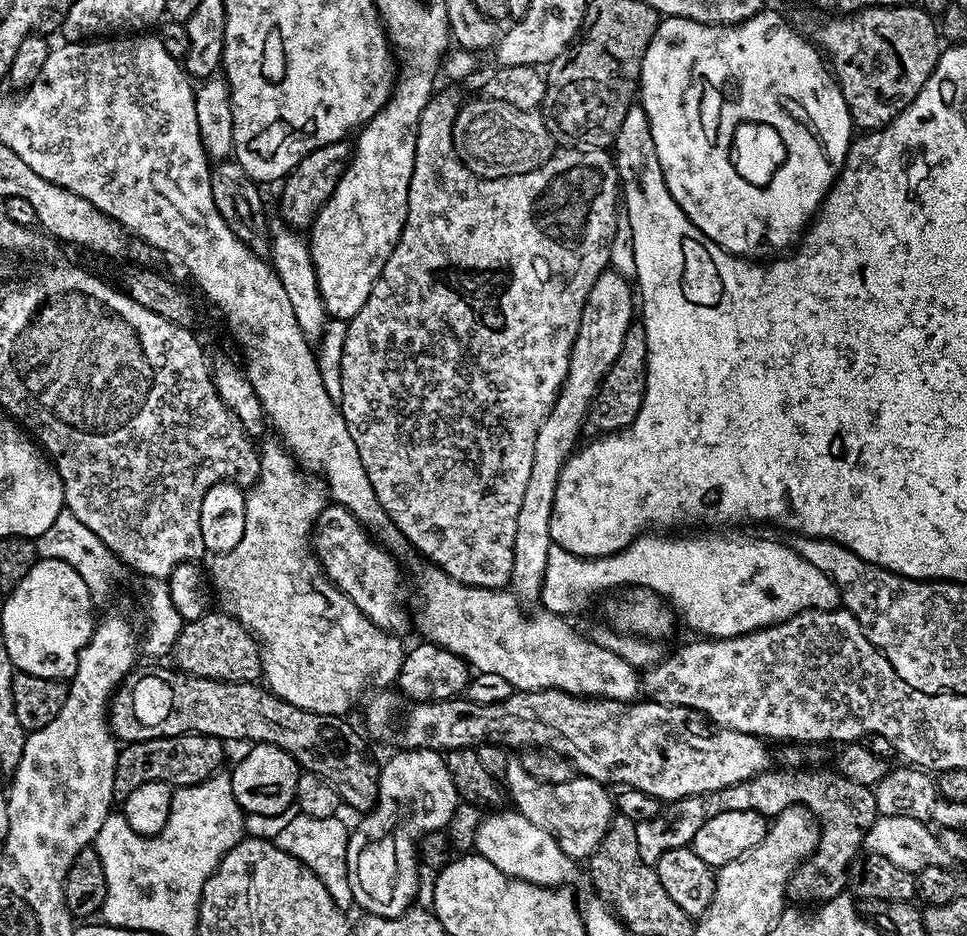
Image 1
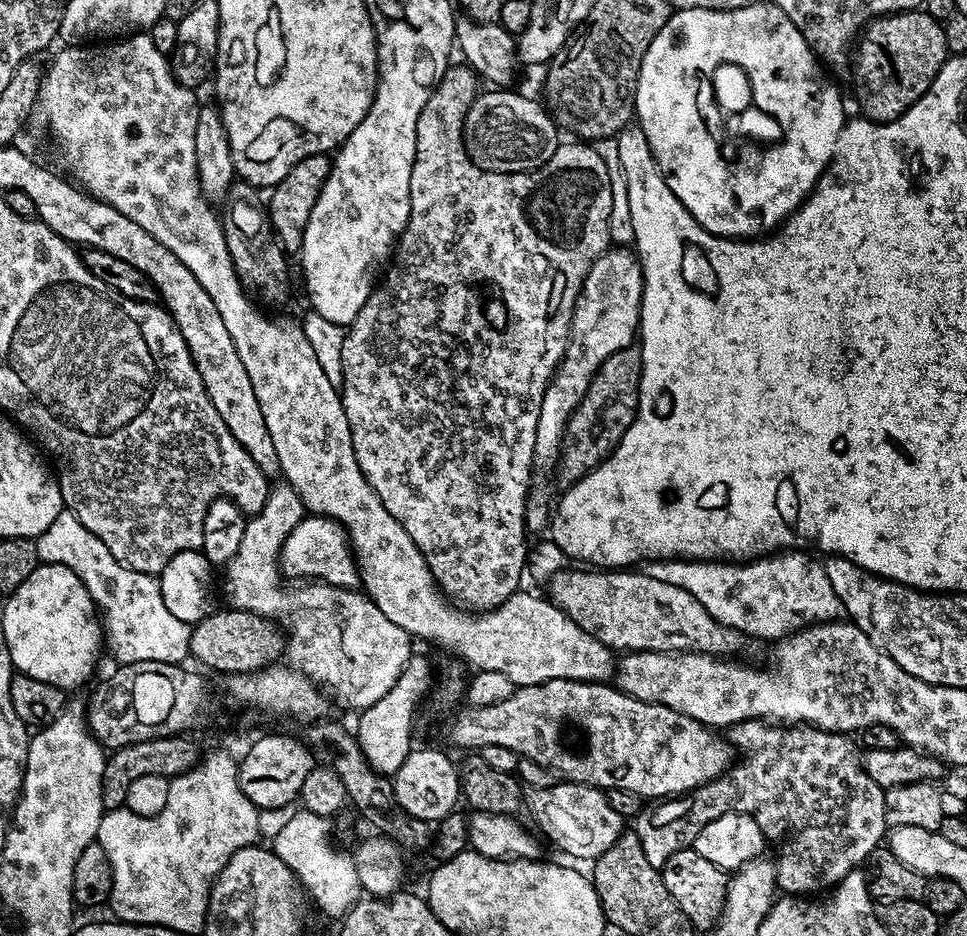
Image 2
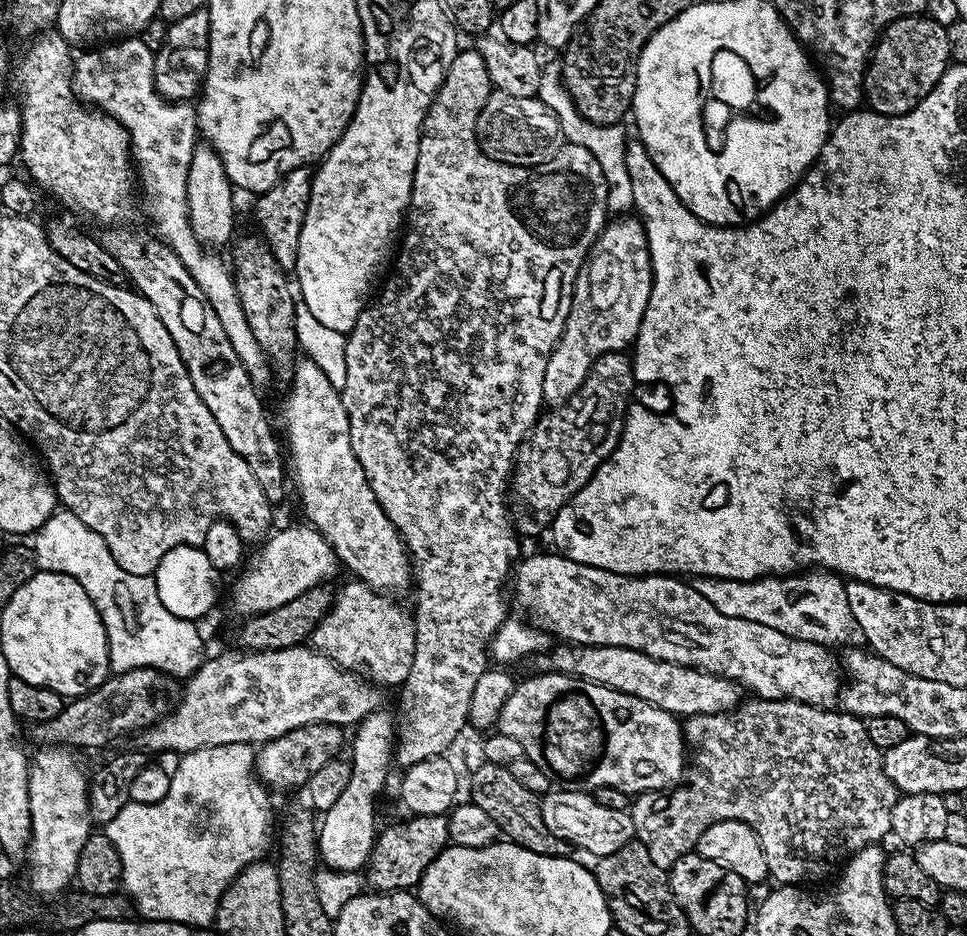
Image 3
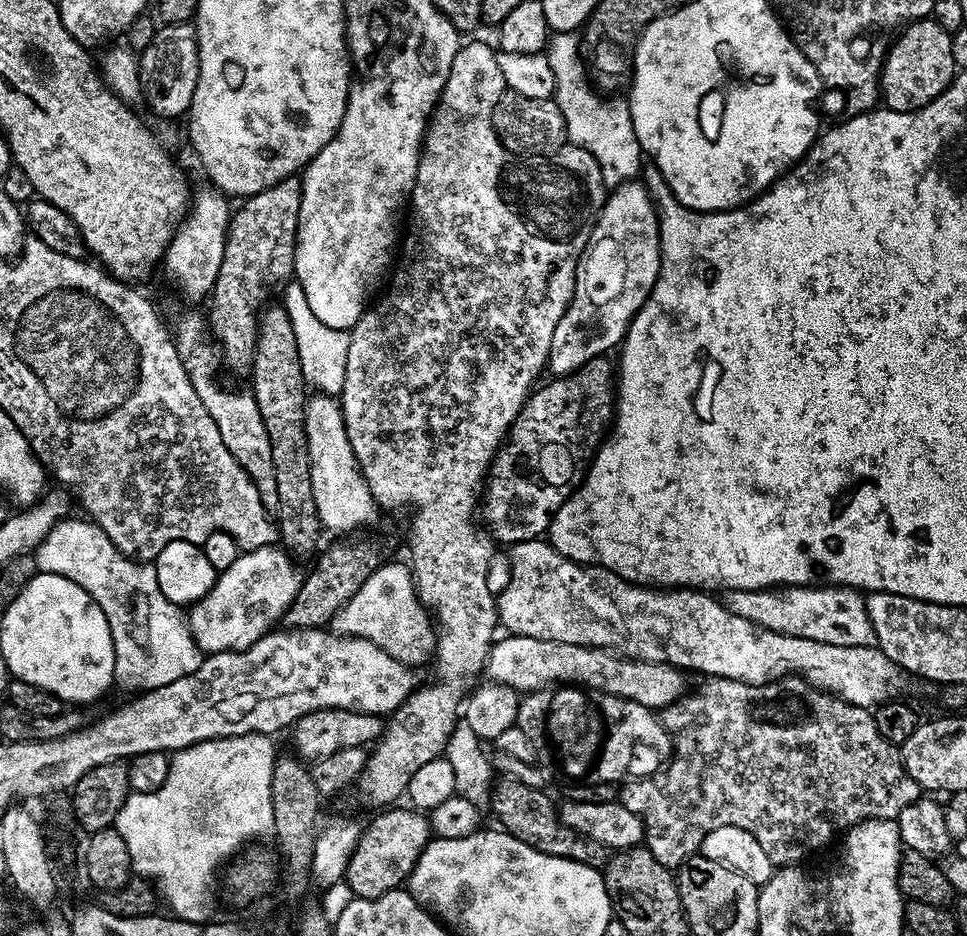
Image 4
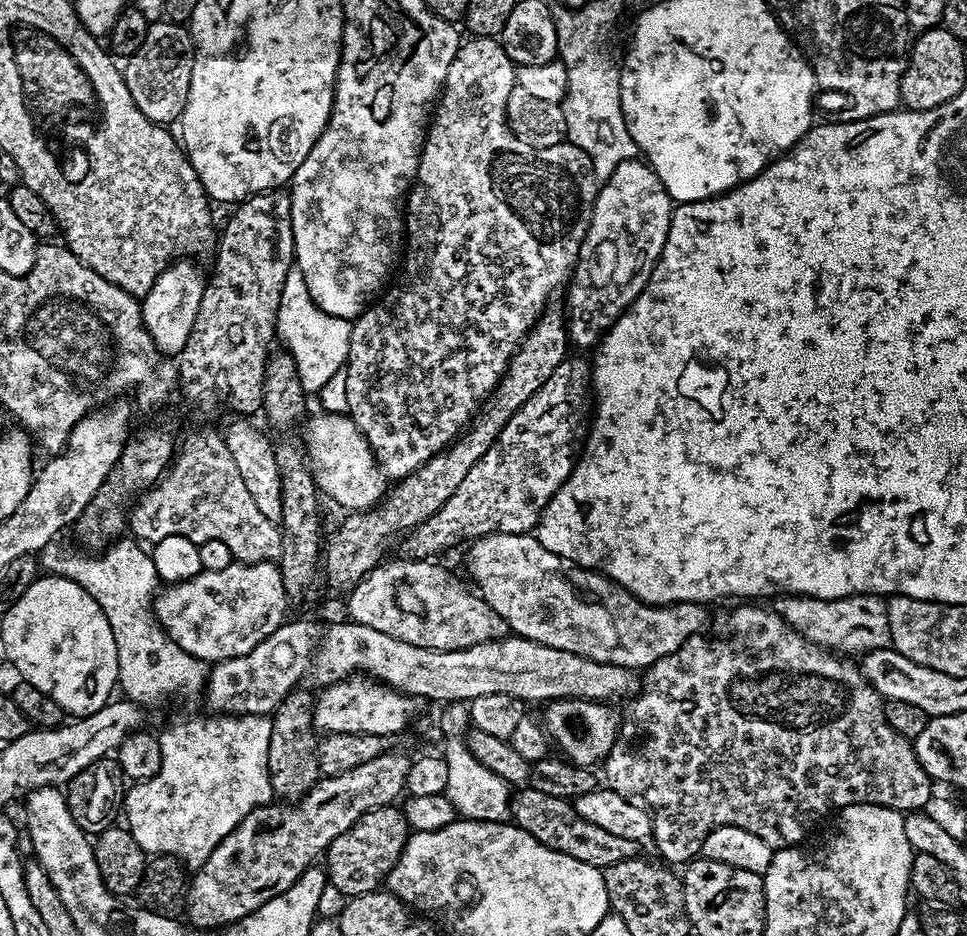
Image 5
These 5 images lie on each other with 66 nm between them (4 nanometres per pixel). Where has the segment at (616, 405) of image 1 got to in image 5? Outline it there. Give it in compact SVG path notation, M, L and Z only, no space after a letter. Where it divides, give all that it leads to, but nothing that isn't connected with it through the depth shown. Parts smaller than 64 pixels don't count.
M574 356L556 366L550 378L511 416L510 422L500 431L490 449L470 468L466 477L462 478L461 485L443 506L401 539L401 553L407 559L432 560L436 554L460 544L465 545L481 536L489 536L498 531L506 534L531 533L540 523L544 508L552 501L556 491L568 481L568 475L577 462L578 444L573 440L581 441L587 435L592 396L591 361L587 357Z

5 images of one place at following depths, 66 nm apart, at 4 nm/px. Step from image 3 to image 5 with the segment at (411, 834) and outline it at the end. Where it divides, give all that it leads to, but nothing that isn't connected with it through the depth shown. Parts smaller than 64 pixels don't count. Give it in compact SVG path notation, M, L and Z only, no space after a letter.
M387 804L381 808L370 810L358 822L354 822L354 826L350 826L346 830L346 834L342 834L338 838L334 838L334 842L330 842L326 853L326 861L328 860L328 864L326 863L327 883L337 887L347 898L377 891L385 883L390 870L394 870L409 835L408 819L399 807Z

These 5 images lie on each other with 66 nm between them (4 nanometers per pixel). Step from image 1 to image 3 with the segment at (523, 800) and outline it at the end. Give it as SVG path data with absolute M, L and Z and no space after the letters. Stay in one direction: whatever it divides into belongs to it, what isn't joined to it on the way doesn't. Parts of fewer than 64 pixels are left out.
M553 790L540 796L542 822L560 840L568 841L569 845L589 852L592 858L606 854L614 854L614 850L622 850L636 836L637 821L631 820L629 813L624 810L614 810L600 806L592 794L579 790Z

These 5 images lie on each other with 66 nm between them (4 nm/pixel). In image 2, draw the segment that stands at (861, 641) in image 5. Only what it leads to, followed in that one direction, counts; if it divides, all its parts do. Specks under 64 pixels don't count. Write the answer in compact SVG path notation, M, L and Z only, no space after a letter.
M788 550L783 554L769 554L747 562L653 560L647 565L646 571L650 578L658 578L658 582L670 582L686 590L686 594L692 594L706 608L706 614L710 614L710 618L722 626L732 628L745 637L757 636L760 640L779 642L801 628L836 622L845 615L838 594L834 594L834 586L830 586L830 578L826 578L823 563L819 559L811 560L804 554L800 550Z

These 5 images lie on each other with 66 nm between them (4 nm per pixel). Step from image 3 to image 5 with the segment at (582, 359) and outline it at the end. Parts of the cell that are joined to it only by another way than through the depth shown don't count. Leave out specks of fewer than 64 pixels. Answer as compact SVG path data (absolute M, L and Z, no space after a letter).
M640 158L622 162L608 180L599 185L591 216L587 217L586 238L580 247L580 254L570 276L572 293L568 296L566 327L568 339L580 348L595 349L601 336L614 326L614 322L642 294L650 282L650 274L660 261L662 250L672 221L674 201L662 186L658 174Z

